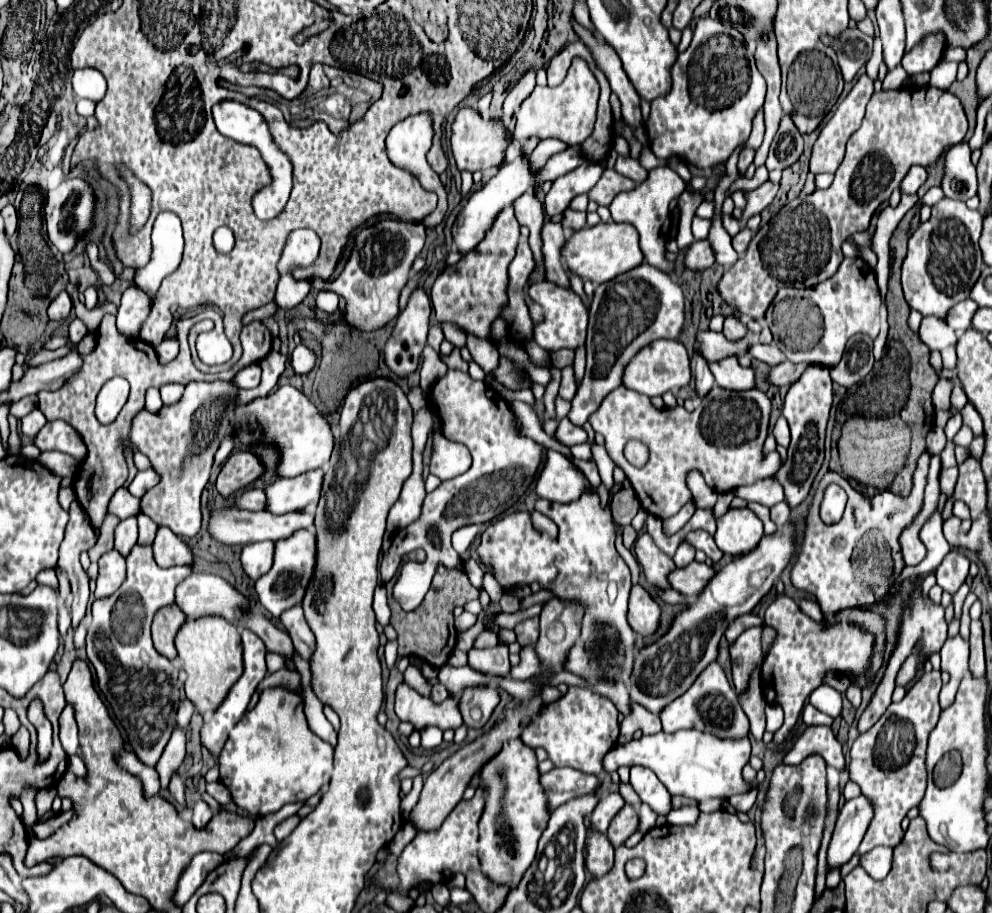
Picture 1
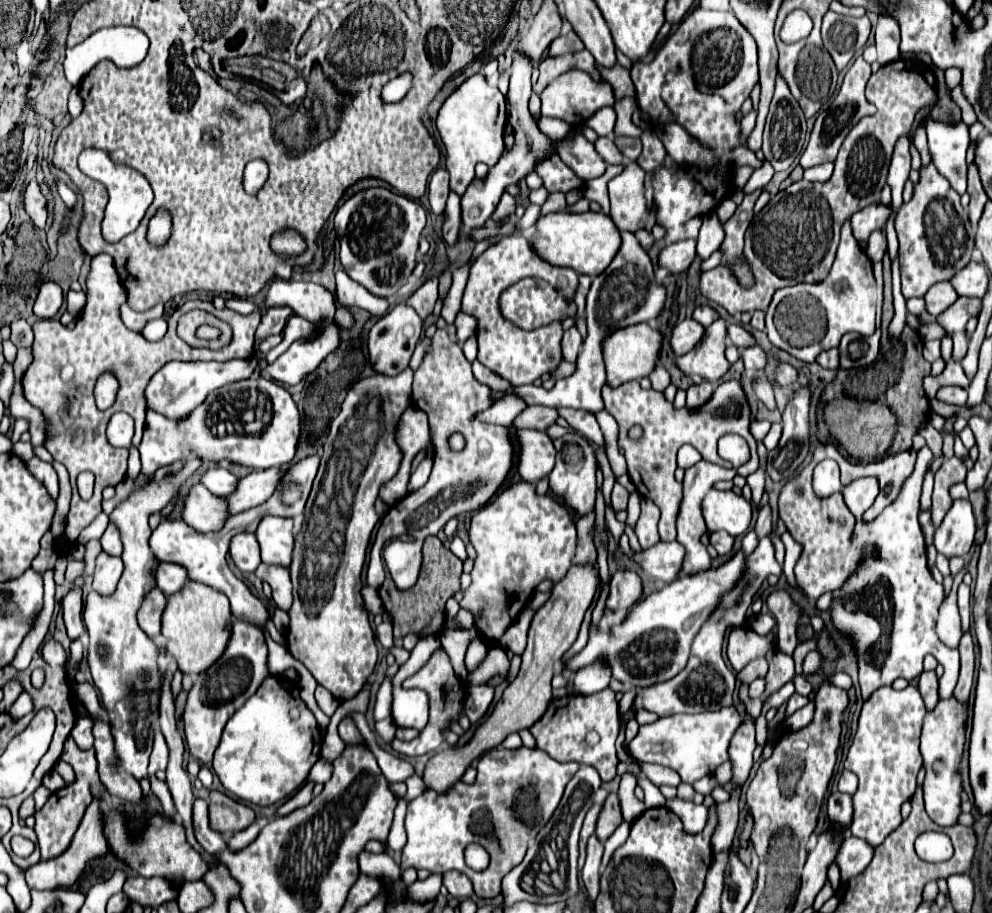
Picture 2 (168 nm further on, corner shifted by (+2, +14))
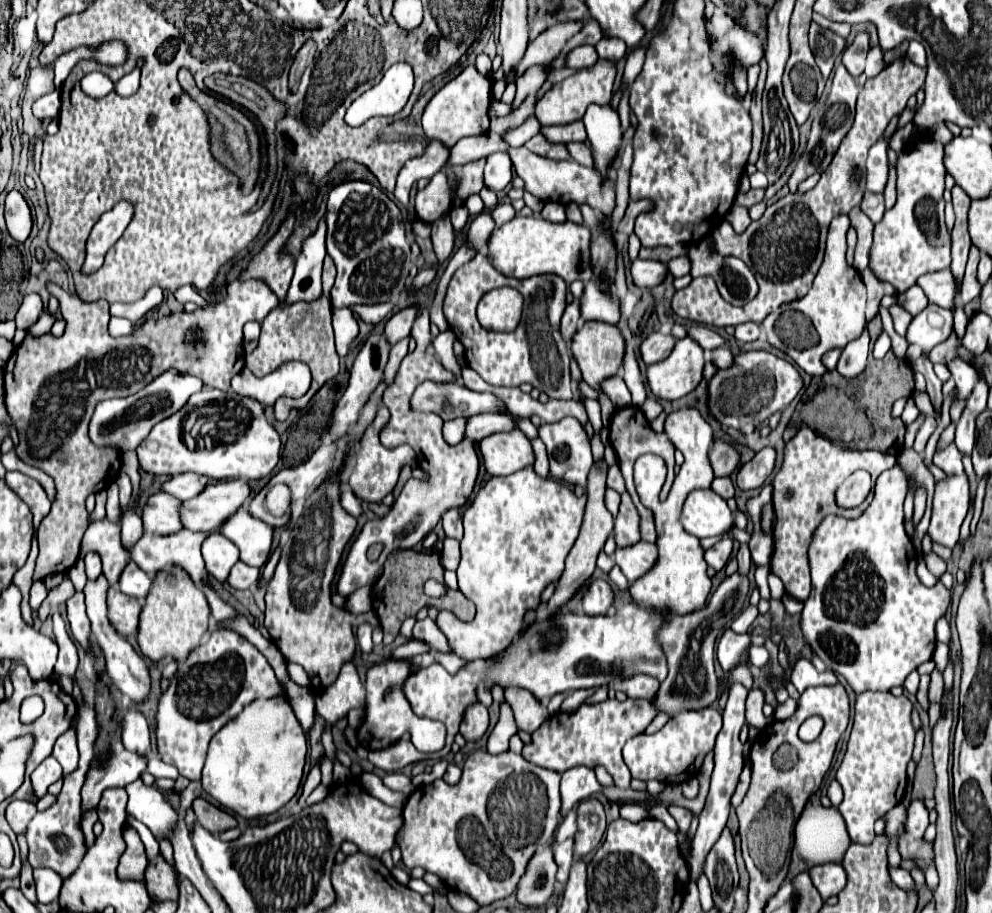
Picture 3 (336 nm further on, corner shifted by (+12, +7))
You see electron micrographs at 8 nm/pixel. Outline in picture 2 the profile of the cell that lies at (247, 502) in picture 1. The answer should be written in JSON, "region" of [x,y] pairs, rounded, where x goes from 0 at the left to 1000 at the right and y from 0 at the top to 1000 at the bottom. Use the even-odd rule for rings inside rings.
{"region":[[[224,510],[210,513],[202,524],[202,530],[206,530],[218,543],[232,541],[238,535],[238,528],[240,528],[240,524],[236,519],[232,519],[230,515],[226,515]]]}

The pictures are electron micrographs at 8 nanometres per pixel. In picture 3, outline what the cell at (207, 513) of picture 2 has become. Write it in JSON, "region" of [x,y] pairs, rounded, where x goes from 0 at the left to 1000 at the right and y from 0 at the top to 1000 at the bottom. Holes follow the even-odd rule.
{"region":[[[171,540],[153,542],[143,562],[145,582],[161,586],[179,584],[181,579],[185,579],[181,560],[183,560],[183,549],[177,547],[175,542]]]}

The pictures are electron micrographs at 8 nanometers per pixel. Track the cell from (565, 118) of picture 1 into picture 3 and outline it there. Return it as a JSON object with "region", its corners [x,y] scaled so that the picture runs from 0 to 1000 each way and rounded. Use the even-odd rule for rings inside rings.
{"region":[[[605,65],[599,73],[587,76],[585,80],[577,82],[575,87],[569,87],[567,91],[560,91],[554,100],[546,104],[546,108],[540,113],[540,130],[544,137],[571,137],[577,133],[583,133],[589,128],[593,115],[611,115],[617,106],[617,93],[621,84],[621,73],[615,67]]]}

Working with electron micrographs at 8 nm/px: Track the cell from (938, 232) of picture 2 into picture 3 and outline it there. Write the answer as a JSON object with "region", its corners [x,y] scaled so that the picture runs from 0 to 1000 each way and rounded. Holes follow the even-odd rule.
{"region":[[[935,148],[929,150],[929,154],[923,157],[919,165],[911,165],[905,172],[905,220],[897,231],[891,231],[891,238],[887,244],[881,246],[881,268],[877,275],[877,292],[885,301],[885,306],[895,308],[903,321],[915,319],[919,312],[923,312],[925,303],[940,299],[940,297],[950,297],[958,292],[958,253],[952,244],[952,161],[944,159]]]}

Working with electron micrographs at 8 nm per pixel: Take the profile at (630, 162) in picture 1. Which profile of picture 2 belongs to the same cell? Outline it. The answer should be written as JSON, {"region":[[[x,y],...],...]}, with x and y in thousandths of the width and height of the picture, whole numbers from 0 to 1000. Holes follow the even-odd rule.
{"region":[[[605,149],[601,156],[599,156],[599,162],[603,164],[603,169],[607,171],[607,175],[611,177],[611,180],[629,180],[631,175],[629,175],[629,171],[623,166],[623,162],[619,160],[619,156],[617,156],[617,151],[613,151],[613,149]]]}

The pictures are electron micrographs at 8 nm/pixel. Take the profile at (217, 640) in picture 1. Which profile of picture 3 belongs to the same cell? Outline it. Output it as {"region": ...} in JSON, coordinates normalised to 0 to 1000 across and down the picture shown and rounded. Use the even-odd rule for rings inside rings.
{"region":[[[181,623],[159,628],[141,671],[139,704],[143,717],[153,722],[155,726],[169,717],[175,724],[183,726],[202,706],[206,693],[210,693],[210,687],[212,663],[208,658],[208,652],[194,639],[194,634],[188,628],[181,628]]]}

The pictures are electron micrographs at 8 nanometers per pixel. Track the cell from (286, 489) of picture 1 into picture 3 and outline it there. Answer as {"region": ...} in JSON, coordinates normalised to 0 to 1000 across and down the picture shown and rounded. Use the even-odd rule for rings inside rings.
{"region":[[[218,527],[210,529],[210,536],[196,544],[194,549],[185,549],[183,566],[185,577],[194,582],[214,582],[230,566],[234,566],[252,544],[250,527]]]}

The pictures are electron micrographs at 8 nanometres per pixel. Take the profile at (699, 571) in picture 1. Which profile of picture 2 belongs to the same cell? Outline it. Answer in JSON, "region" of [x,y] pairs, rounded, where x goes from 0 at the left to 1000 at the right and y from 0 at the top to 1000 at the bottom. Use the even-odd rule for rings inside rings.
{"region":[[[629,584],[624,591],[624,598],[635,611],[639,613],[653,631],[657,631],[663,637],[679,637],[683,633],[685,620],[688,620],[688,609],[690,609],[690,598],[683,594],[663,594],[651,602],[637,605],[634,590]]]}

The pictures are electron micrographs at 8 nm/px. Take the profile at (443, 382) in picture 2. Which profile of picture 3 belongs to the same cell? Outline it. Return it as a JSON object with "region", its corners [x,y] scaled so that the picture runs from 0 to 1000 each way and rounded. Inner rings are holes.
{"region":[[[423,338],[417,358],[415,358],[415,369],[419,371],[419,382],[415,387],[411,387],[401,404],[401,413],[397,417],[397,422],[393,422],[387,428],[387,437],[389,446],[393,448],[395,457],[391,461],[391,465],[385,470],[383,474],[383,483],[387,490],[397,490],[399,487],[399,476],[401,476],[401,485],[411,485],[417,494],[421,494],[421,509],[427,514],[427,518],[431,520],[429,527],[423,525],[413,525],[403,544],[399,547],[399,551],[395,553],[393,562],[385,568],[377,568],[371,571],[367,575],[367,579],[363,582],[363,586],[359,588],[359,593],[353,599],[353,606],[347,614],[345,621],[345,645],[341,645],[343,652],[351,654],[355,652],[361,643],[373,643],[375,636],[379,636],[383,621],[381,617],[373,617],[369,612],[369,604],[373,597],[377,595],[387,595],[387,599],[395,601],[395,599],[403,599],[405,595],[413,599],[417,599],[419,595],[423,595],[444,571],[444,566],[452,560],[452,558],[464,558],[472,551],[480,525],[482,525],[482,516],[484,516],[484,501],[482,501],[482,492],[480,492],[480,483],[476,481],[468,481],[462,487],[454,487],[448,483],[446,479],[446,465],[448,461],[440,455],[440,452],[425,452],[415,448],[413,437],[417,426],[427,419],[427,417],[438,417],[438,419],[458,419],[462,417],[460,411],[452,404],[446,402],[446,398],[440,393],[438,384],[435,384],[435,367],[433,367],[433,349],[431,349],[431,338]]]}

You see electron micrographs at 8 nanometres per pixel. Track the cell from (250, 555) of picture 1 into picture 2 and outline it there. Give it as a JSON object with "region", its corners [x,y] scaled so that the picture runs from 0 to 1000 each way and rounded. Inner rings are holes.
{"region":[[[254,583],[238,585],[232,591],[232,611],[242,627],[256,627],[262,618],[262,598]]]}

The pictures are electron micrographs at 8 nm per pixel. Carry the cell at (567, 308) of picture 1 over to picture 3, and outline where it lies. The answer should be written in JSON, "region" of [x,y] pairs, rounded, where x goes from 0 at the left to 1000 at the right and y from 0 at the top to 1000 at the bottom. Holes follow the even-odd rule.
{"region":[[[516,314],[492,319],[482,332],[482,352],[494,363],[518,363],[526,349],[528,325]]]}

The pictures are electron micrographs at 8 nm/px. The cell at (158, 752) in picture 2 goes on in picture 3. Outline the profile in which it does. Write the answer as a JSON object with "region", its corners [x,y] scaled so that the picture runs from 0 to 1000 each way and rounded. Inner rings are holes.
{"region":[[[129,777],[124,783],[123,813],[127,820],[149,827],[151,825],[151,796],[141,779]]]}

